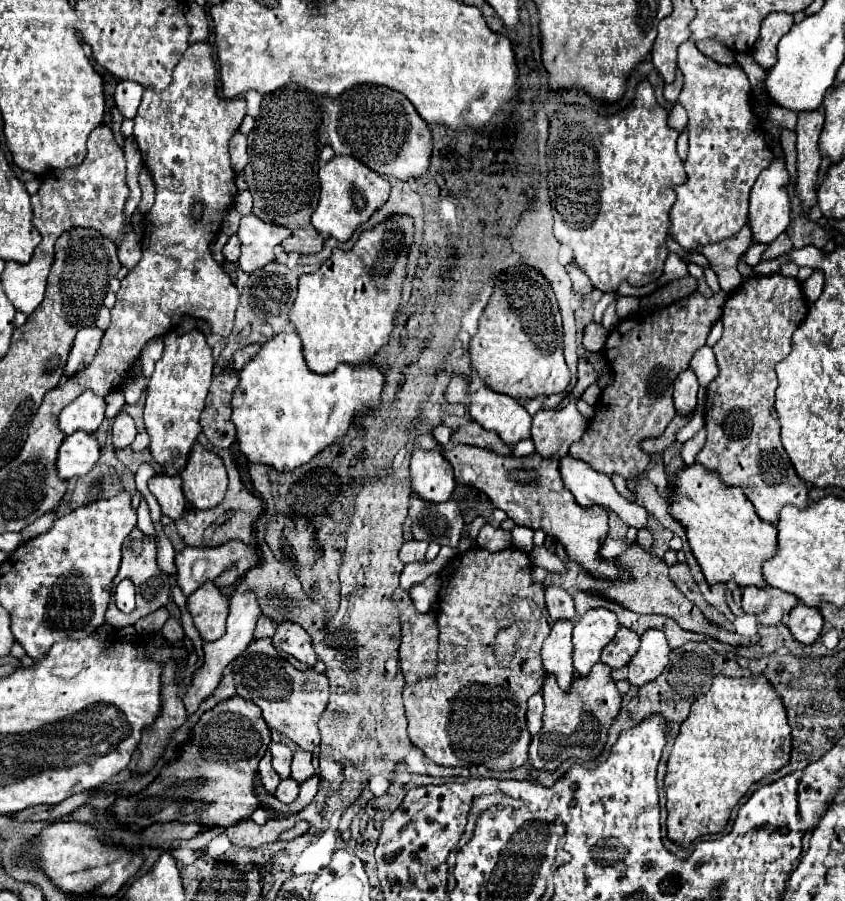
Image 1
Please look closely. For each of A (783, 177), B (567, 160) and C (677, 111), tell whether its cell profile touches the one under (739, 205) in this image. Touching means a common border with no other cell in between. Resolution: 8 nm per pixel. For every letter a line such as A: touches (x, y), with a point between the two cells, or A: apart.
A: touches (753, 184)
B: touches (675, 198)
C: touches (686, 112)

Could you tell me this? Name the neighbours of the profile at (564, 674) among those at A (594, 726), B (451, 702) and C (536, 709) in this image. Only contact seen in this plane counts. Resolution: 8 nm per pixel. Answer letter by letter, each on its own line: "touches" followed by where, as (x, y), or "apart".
A: touches (557, 682)
B: touches (540, 651)
C: apart

